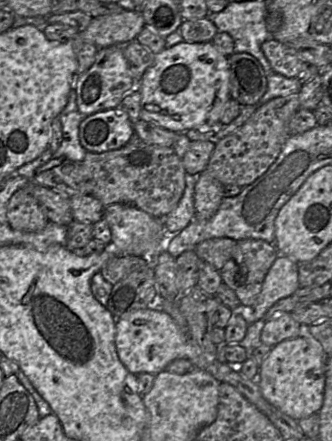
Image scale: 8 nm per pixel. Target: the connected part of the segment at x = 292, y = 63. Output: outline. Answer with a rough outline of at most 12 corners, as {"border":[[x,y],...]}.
{"border":[[272,37],[261,49],[274,72],[300,77],[309,64]]}

